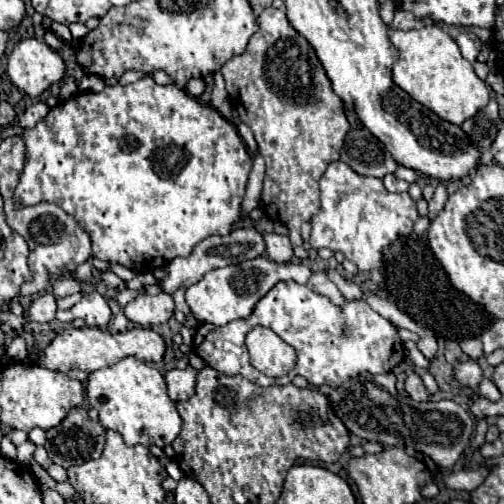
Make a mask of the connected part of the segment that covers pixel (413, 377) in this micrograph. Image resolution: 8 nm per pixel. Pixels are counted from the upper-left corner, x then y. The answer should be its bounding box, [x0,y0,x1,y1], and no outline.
[405,370,429,402]

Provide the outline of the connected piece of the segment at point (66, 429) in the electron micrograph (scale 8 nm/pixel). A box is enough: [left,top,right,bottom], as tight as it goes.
[45,408,105,468]

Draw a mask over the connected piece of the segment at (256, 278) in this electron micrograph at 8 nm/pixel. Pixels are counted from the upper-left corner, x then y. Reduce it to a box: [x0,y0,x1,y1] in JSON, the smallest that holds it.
[185,258,311,326]

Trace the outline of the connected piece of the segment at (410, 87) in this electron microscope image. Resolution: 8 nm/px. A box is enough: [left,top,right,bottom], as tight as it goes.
[389,24,489,124]

